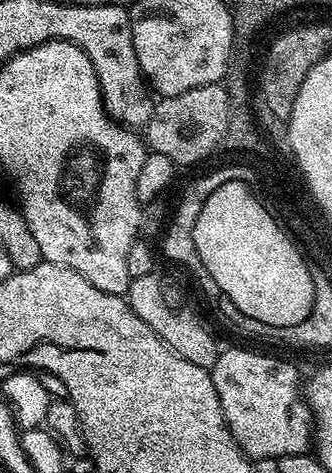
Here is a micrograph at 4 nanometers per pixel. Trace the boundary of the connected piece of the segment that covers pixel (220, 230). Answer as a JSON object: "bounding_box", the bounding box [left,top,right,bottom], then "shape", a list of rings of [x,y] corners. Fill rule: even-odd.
{"bounding_box":[199,189,310,323],"shape":[[[228,189],[220,200],[221,206],[230,207],[230,219],[218,216],[219,206],[208,206],[202,214],[199,226],[200,249],[203,250],[205,262],[214,271],[214,279],[230,291],[234,303],[254,315],[254,319],[266,319],[266,323],[301,323],[310,304],[310,279],[306,279],[306,267],[302,267],[303,258],[293,238],[284,230],[282,223],[270,213],[266,203],[259,197],[248,198],[242,189]]]}

